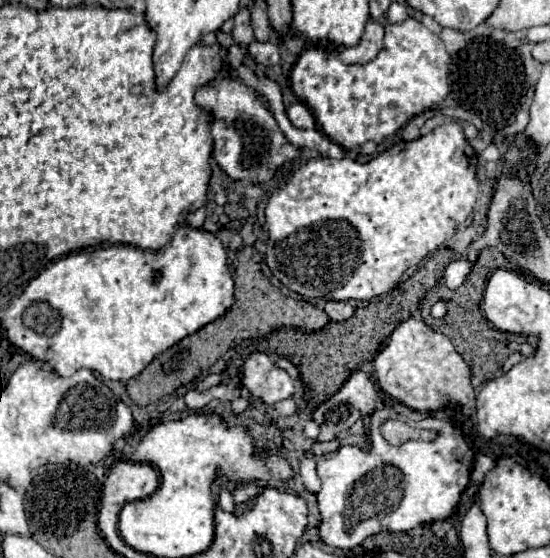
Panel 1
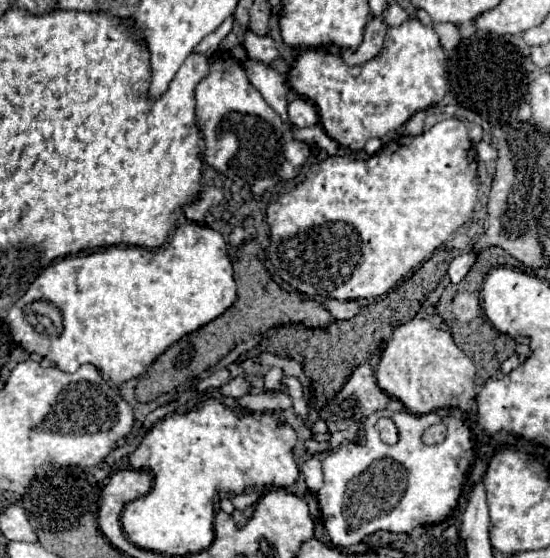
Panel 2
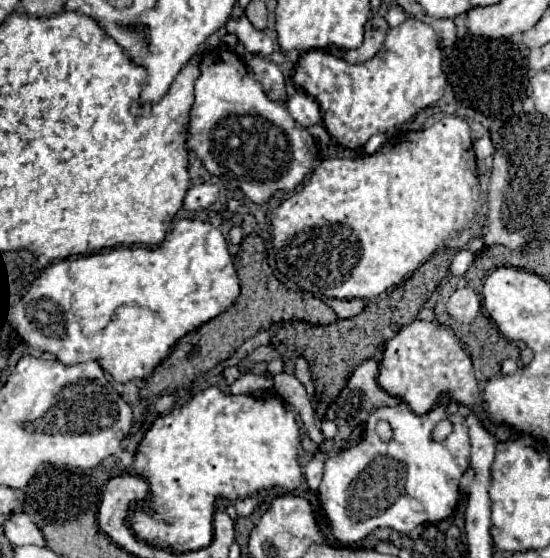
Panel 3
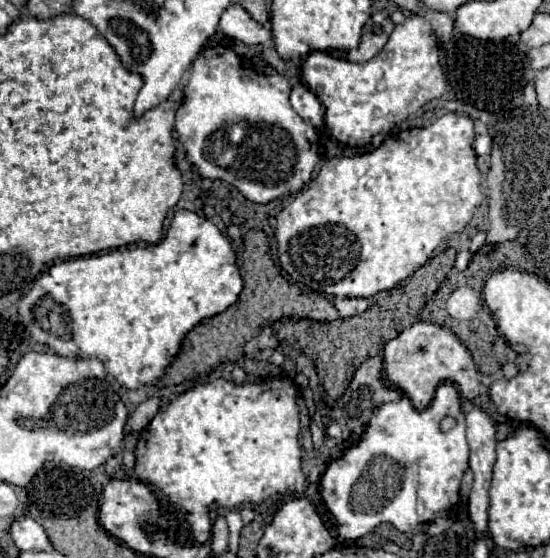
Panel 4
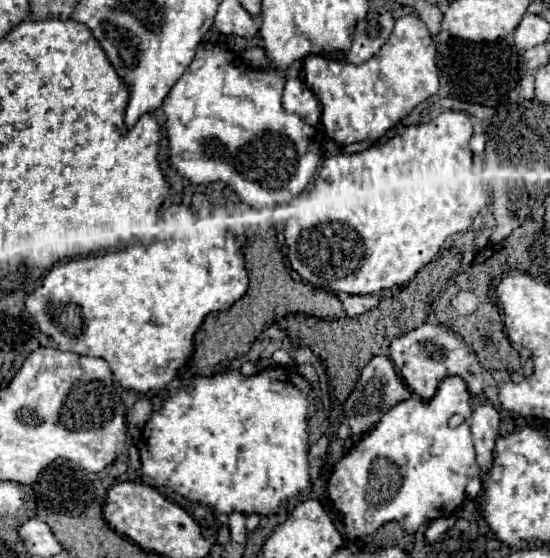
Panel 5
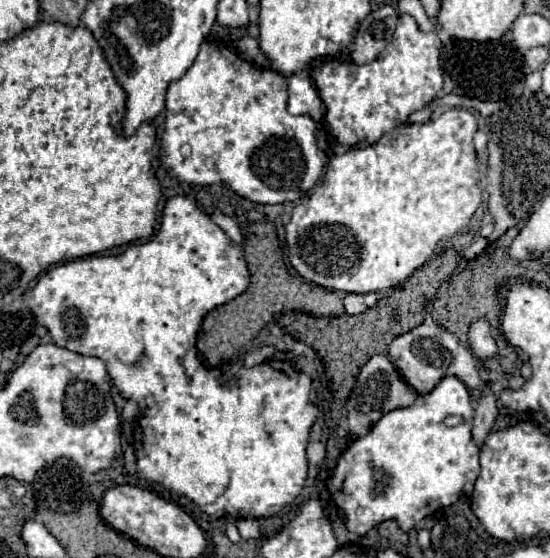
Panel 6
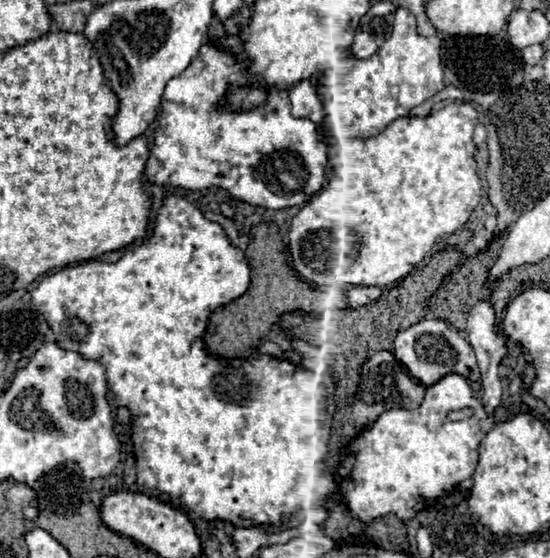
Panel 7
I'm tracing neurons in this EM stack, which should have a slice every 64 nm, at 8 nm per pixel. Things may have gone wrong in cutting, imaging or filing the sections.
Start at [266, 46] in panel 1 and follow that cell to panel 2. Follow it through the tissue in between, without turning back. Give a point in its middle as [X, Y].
[261, 49]

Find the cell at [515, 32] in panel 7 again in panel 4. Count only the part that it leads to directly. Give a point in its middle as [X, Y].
[543, 32]

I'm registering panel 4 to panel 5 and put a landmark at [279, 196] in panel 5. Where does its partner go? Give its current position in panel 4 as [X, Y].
[283, 194]

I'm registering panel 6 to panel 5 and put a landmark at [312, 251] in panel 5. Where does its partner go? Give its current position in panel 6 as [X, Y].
[308, 251]

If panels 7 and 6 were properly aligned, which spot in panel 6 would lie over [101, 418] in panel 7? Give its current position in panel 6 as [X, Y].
[101, 414]

